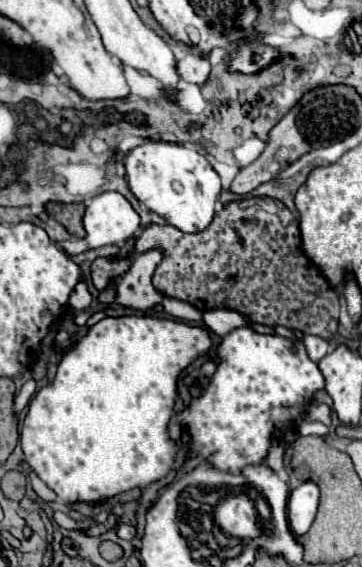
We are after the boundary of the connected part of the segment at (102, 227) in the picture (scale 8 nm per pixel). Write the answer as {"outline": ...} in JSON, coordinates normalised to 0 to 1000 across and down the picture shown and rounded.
{"outline":[[[307,339],[307,346],[262,346],[262,349],[251,349],[251,356],[238,365],[229,381],[229,400],[240,409],[235,420],[174,425],[169,434],[174,434],[180,448],[207,451],[224,448],[224,444],[257,441],[257,437],[312,430],[312,427],[345,427],[384,402],[384,377],[362,367],[362,360],[329,339]]]}

